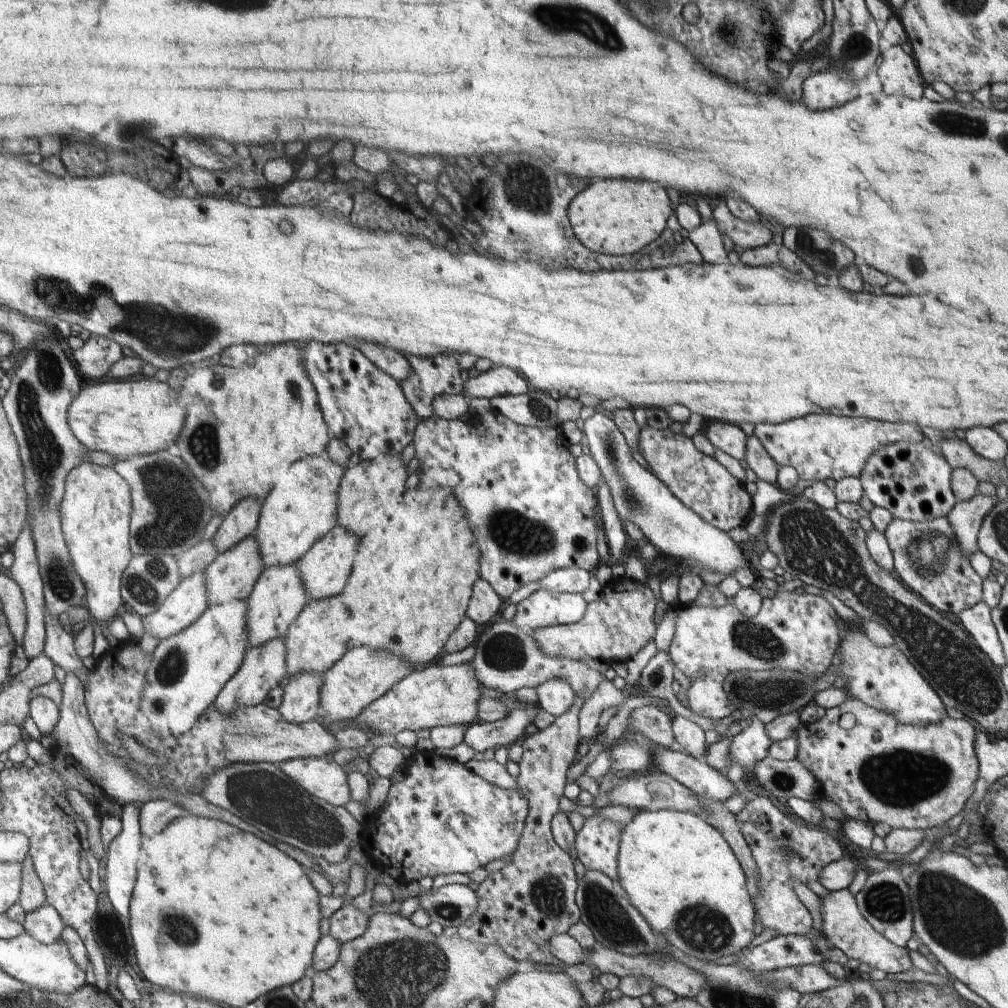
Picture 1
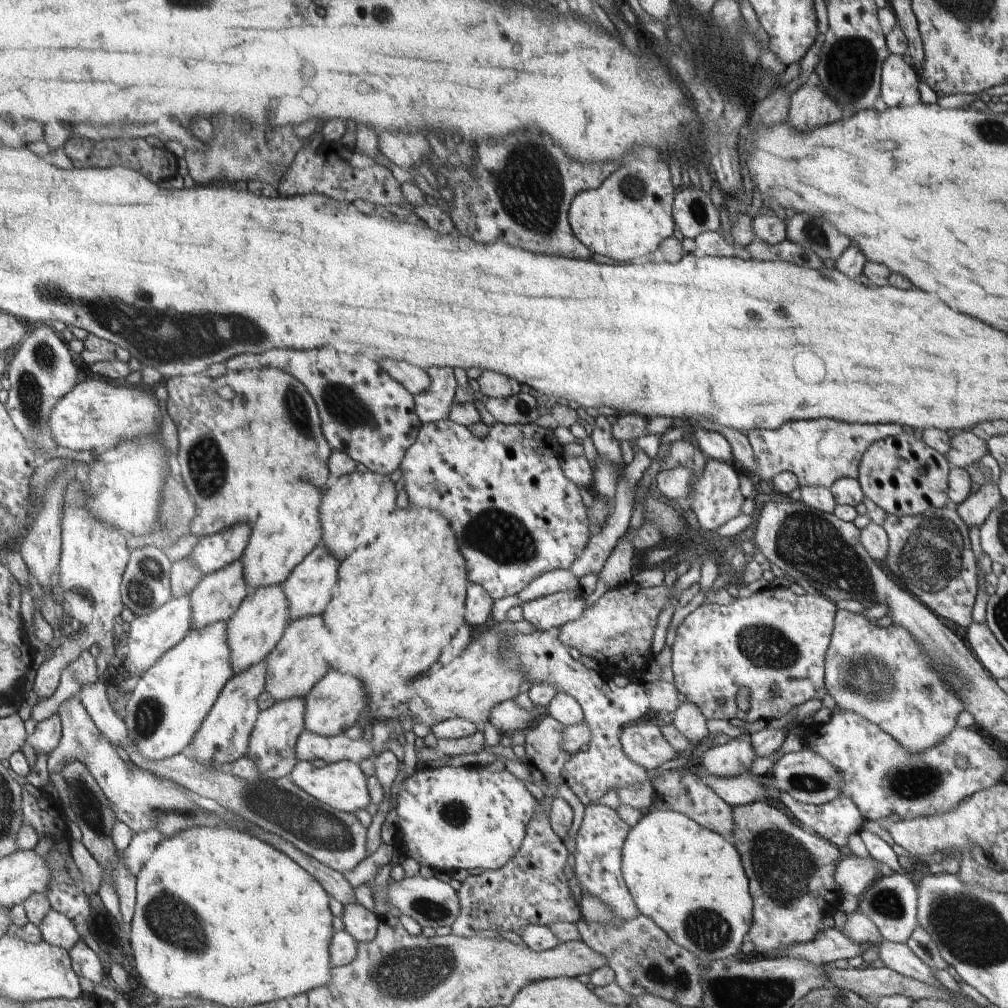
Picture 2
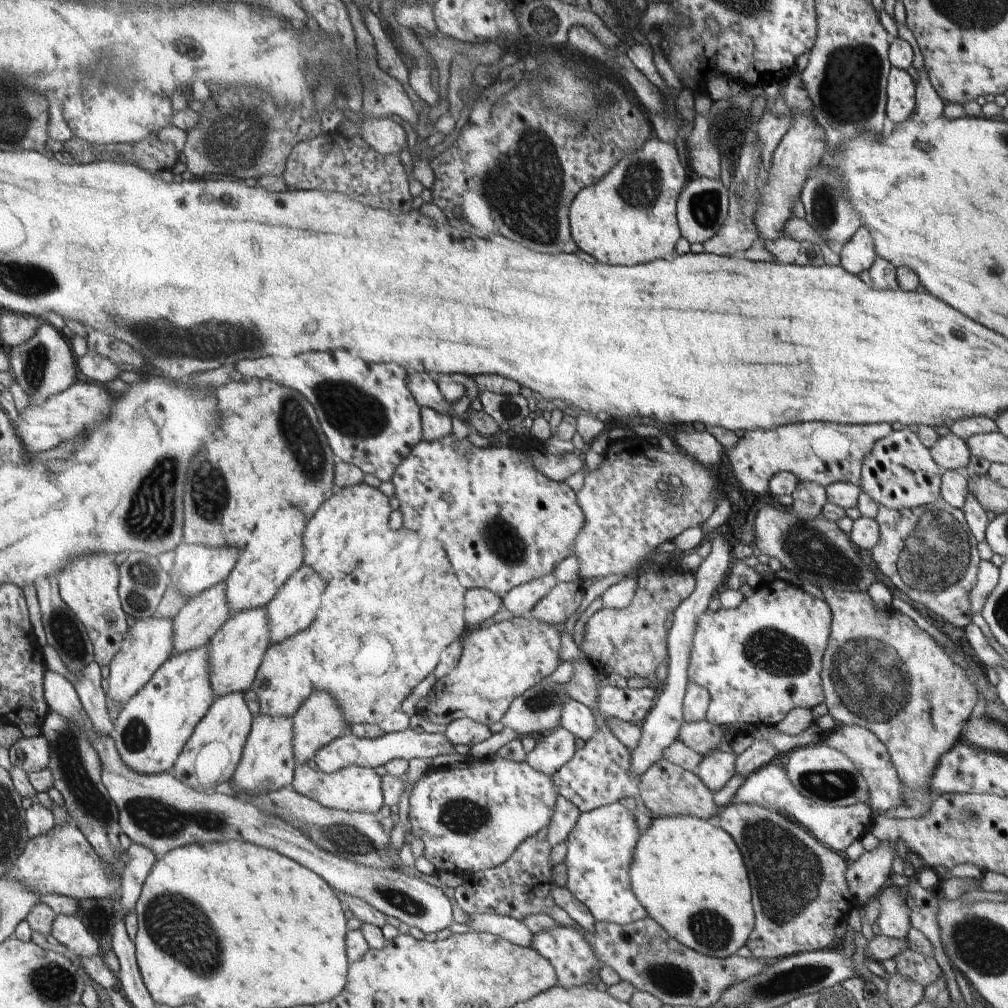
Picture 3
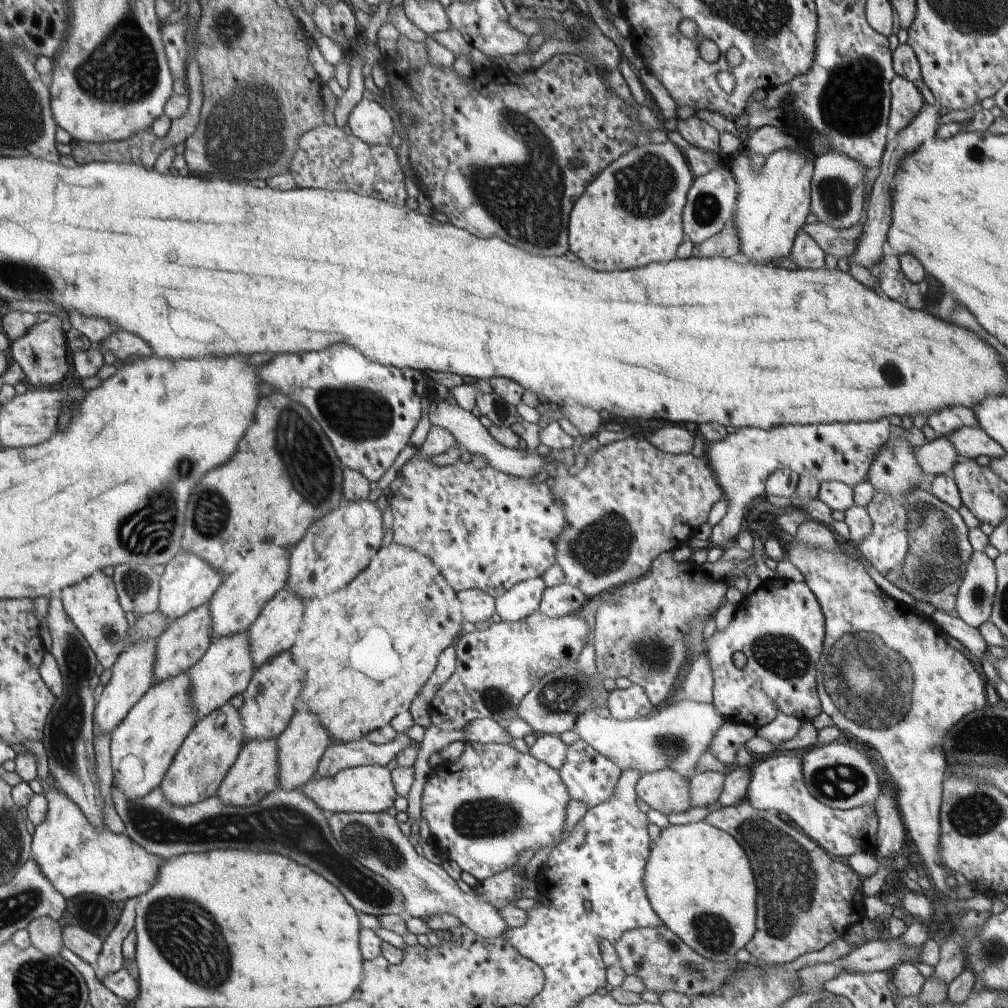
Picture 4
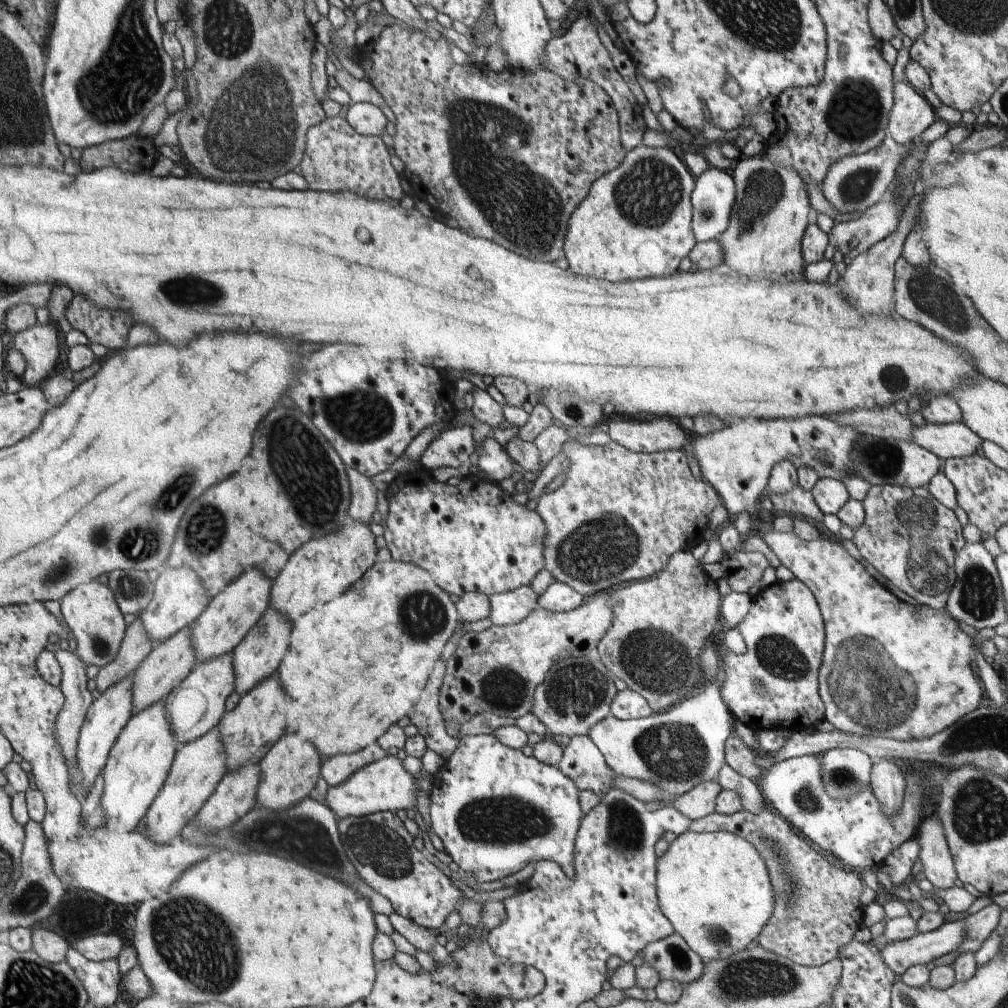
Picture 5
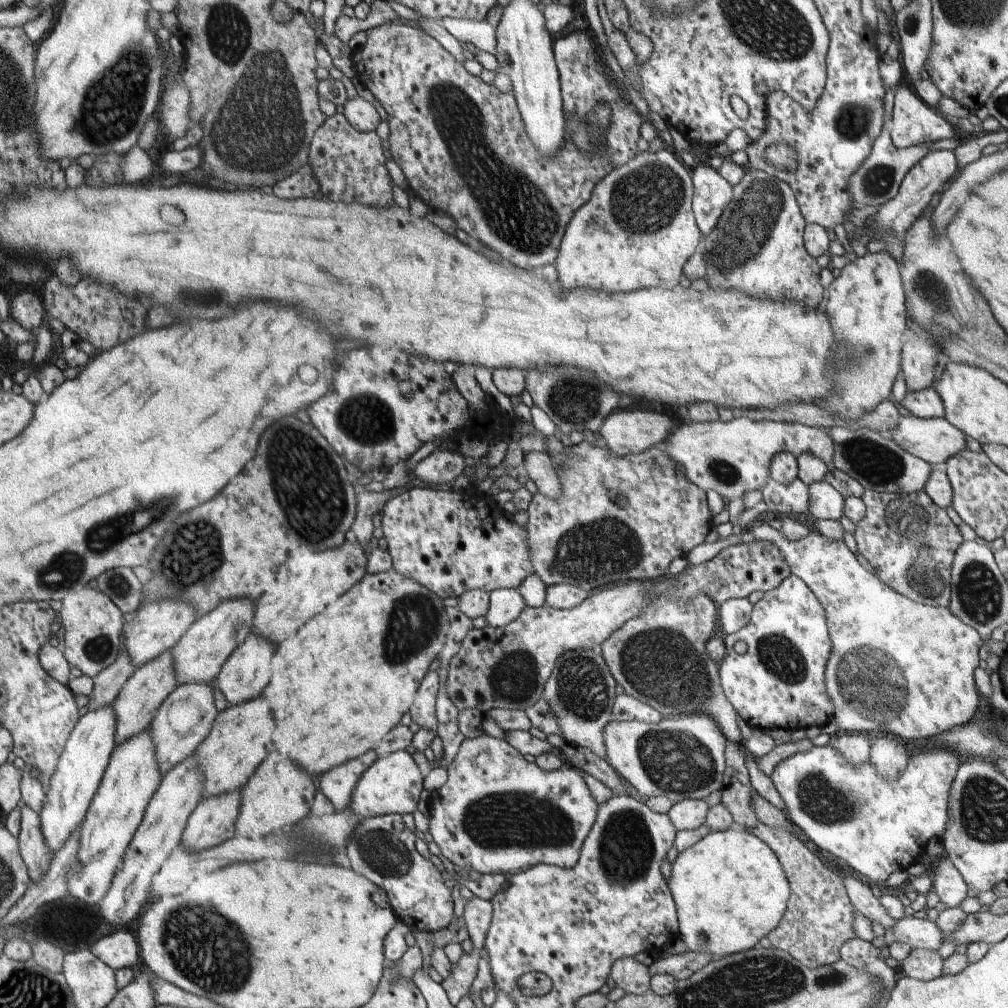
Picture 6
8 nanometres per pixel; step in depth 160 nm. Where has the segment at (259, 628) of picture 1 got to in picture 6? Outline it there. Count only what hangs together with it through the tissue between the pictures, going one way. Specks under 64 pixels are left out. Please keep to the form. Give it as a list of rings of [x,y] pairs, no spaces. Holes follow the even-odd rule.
[[[216,679],[210,683],[184,683],[178,684],[176,690],[161,704],[156,718],[152,720],[150,732],[155,740],[159,769],[162,777],[168,774],[172,767],[176,767],[184,759],[188,759],[195,750],[209,736],[219,711],[214,705],[213,688]]]

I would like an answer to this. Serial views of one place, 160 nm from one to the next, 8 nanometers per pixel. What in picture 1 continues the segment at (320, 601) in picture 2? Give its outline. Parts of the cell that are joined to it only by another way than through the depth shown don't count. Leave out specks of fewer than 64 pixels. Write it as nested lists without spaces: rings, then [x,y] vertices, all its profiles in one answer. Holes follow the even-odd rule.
[[[337,525],[328,534],[318,539],[308,552],[297,560],[297,567],[301,572],[307,597],[310,601],[341,594],[353,572],[356,552],[359,550],[358,542],[361,542],[361,540],[356,538],[354,533],[351,533],[342,525]]]

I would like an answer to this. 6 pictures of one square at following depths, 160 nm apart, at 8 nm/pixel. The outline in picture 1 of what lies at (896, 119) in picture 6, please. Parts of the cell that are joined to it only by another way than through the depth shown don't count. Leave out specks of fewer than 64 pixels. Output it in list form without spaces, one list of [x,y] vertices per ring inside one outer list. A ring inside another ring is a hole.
[[[892,45],[881,54],[882,60],[878,65],[877,73],[882,83],[883,91],[887,95],[903,96],[914,100],[922,97],[925,83],[913,55],[907,54],[901,46],[896,45]]]

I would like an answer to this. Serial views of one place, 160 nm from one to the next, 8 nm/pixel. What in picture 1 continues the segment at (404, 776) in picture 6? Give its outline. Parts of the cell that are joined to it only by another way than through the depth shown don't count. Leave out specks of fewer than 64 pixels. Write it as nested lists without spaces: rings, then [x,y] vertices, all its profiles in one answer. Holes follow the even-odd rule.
[[[304,757],[278,764],[286,776],[297,781],[306,792],[325,800],[335,807],[350,800],[346,772],[328,758]]]

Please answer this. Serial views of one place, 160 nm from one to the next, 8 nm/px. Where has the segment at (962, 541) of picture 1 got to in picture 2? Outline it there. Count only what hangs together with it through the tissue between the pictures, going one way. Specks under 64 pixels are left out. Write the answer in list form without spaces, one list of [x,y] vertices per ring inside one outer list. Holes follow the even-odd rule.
[[[987,483],[981,486],[978,492],[971,494],[965,502],[956,506],[958,517],[963,524],[970,529],[981,527],[993,512],[993,509],[1001,504],[1003,497],[996,483]]]

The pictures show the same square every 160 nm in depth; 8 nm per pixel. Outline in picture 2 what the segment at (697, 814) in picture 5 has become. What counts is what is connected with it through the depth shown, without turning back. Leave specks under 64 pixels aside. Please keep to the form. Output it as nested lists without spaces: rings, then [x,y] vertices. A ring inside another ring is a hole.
[[[740,733],[726,744],[709,748],[701,757],[704,772],[733,777],[748,774],[757,754],[751,743],[751,734]]]

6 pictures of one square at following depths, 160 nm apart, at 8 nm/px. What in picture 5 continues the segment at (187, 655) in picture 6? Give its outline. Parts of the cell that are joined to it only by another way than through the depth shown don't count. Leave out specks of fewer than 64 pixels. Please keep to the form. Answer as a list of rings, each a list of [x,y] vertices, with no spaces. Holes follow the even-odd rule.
[[[246,568],[238,580],[230,583],[224,591],[219,592],[207,609],[193,622],[191,633],[194,646],[197,650],[198,662],[226,654],[233,651],[241,640],[249,634],[250,630],[270,607],[270,588],[272,582],[264,572],[256,568]]]

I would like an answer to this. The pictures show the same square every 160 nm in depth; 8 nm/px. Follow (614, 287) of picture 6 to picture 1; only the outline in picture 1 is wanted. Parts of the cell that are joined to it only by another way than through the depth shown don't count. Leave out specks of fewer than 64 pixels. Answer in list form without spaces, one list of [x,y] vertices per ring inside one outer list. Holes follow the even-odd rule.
[[[598,179],[590,182],[592,184],[586,186],[585,190],[569,203],[568,215],[573,231],[581,239],[582,244],[595,253],[610,256],[636,254],[662,234],[667,226],[666,221],[674,211],[666,188],[662,188],[660,184],[646,184],[646,182],[624,179]]]

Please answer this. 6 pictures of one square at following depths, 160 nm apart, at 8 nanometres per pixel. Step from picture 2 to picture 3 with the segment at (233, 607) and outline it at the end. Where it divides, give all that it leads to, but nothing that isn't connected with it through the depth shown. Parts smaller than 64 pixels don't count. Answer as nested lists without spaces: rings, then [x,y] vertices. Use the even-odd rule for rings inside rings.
[[[226,580],[216,583],[201,593],[190,597],[174,618],[174,651],[181,653],[208,643],[231,616],[230,604],[227,601]]]

